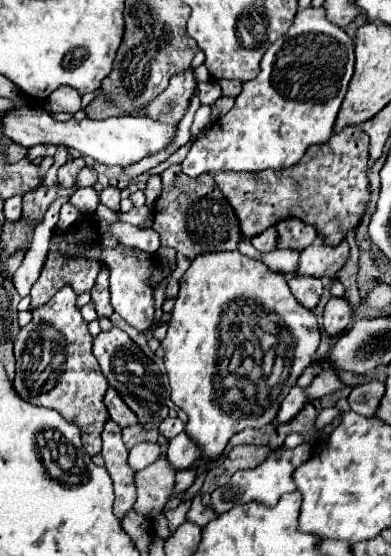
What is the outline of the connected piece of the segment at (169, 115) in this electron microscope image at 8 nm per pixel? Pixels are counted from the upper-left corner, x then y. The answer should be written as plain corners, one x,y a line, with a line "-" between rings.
185,71
175,75
169,81
169,87
155,97
155,101
143,109
135,111
135,115
151,115
163,123
177,123
189,107
189,99
197,89
197,81
193,79
193,71

